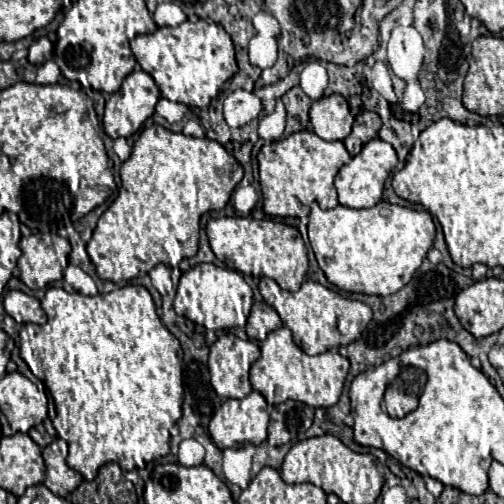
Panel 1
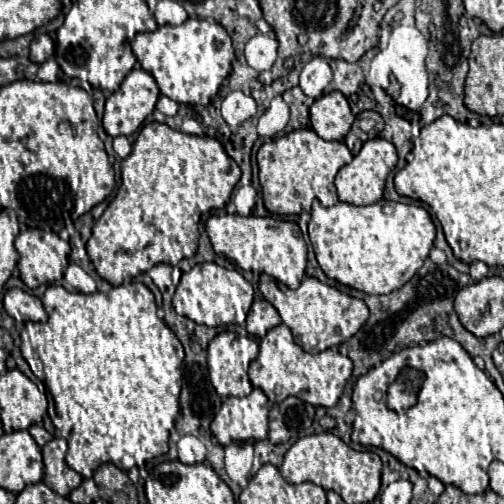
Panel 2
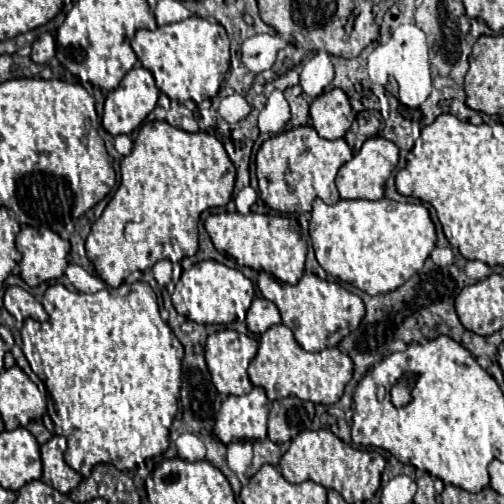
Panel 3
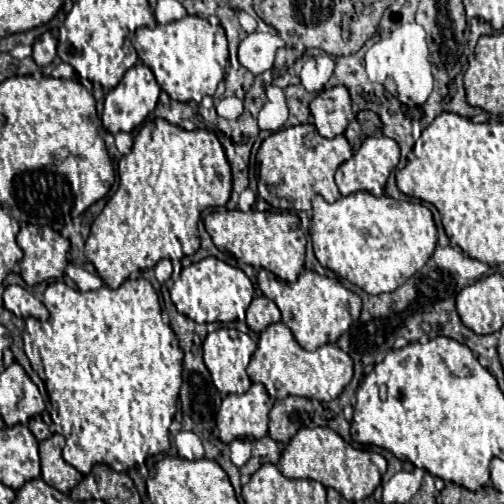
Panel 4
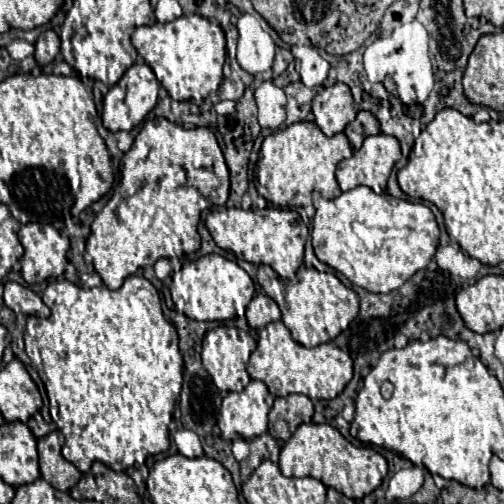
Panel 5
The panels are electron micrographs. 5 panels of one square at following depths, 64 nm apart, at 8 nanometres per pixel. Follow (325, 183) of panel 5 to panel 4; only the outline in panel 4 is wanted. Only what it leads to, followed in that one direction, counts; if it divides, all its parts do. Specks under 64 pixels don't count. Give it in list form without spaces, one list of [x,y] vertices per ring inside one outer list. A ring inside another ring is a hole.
[[[298,124],[282,128],[268,136],[258,150],[258,196],[278,210],[308,210],[314,194],[322,194],[326,202],[340,198],[334,182],[336,168],[352,158],[352,148],[346,136],[324,138],[314,124]]]

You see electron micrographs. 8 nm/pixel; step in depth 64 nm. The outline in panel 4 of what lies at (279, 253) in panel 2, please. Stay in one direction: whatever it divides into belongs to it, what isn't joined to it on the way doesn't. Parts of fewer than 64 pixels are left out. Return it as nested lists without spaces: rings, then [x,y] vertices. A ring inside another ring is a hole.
[[[224,210],[224,212],[210,212],[204,218],[204,224],[216,248],[234,254],[238,262],[250,264],[254,268],[266,268],[286,282],[296,282],[300,270],[304,268],[306,232],[302,230],[300,218],[292,212]]]

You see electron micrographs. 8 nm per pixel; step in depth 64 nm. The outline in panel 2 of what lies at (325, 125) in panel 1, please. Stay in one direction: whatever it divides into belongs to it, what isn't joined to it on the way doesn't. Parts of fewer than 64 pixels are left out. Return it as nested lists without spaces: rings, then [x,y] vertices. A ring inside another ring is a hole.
[[[334,90],[320,96],[310,106],[310,120],[314,132],[324,140],[344,140],[354,122],[354,114],[342,92]]]

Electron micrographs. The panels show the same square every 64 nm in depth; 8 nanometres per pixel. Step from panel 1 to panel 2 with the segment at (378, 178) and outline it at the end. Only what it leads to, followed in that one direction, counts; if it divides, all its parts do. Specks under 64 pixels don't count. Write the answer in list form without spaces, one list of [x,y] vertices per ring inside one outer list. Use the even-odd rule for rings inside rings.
[[[380,136],[364,142],[364,148],[354,156],[354,160],[350,164],[342,166],[336,176],[336,188],[338,188],[340,200],[348,202],[348,204],[358,204],[358,206],[378,202],[382,198],[384,182],[386,182],[388,174],[394,170],[396,162],[398,162],[398,156],[396,156],[396,148],[392,142],[388,142]]]

